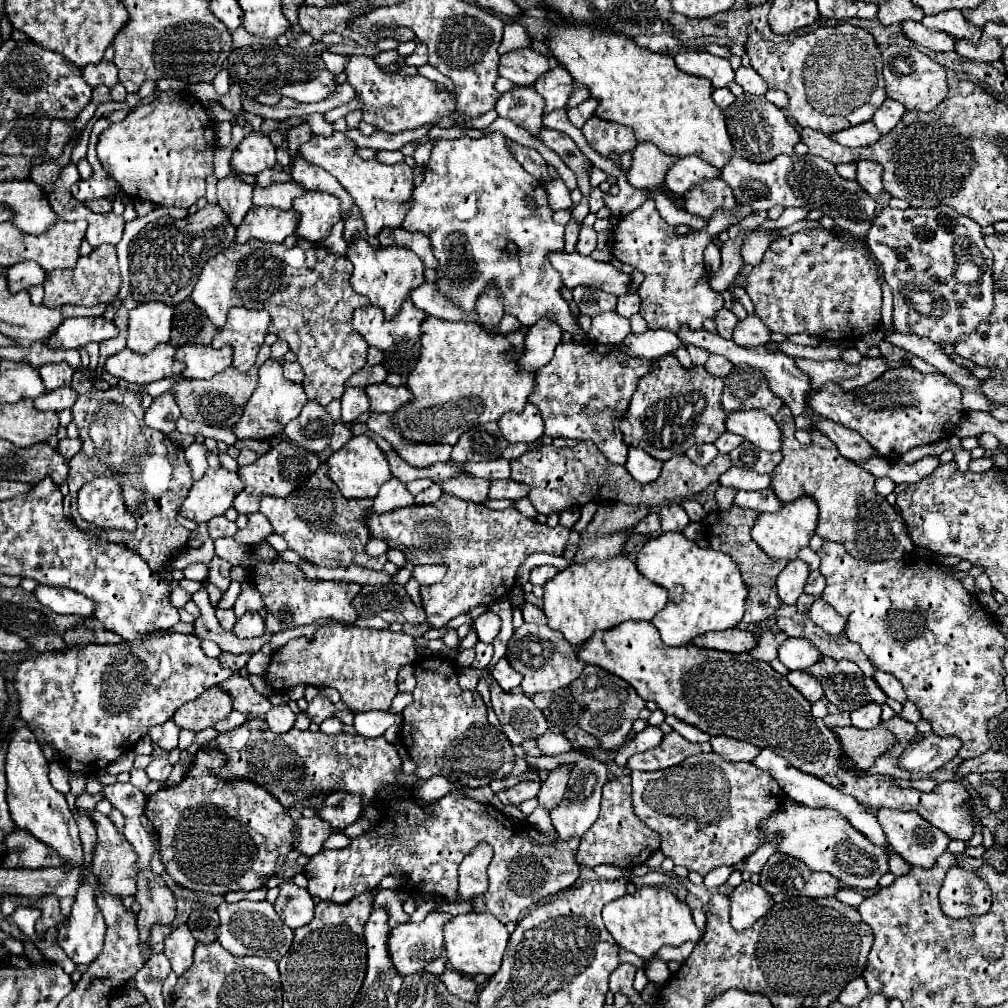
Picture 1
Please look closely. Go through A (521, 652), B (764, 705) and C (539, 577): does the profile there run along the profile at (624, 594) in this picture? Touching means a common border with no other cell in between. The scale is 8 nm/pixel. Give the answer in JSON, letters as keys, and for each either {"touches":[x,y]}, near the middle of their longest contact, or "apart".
{"A":{"touches":[562,636]},"B":{"touches":[612,628]},"C":{"touches":[550,578]}}

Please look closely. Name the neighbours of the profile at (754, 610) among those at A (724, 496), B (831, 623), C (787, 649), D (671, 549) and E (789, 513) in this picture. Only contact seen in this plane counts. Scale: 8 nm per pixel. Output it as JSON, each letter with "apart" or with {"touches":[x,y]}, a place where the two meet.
{"A":{"touches":[726,509]},"B":"apart","C":"apart","D":{"touches":[740,576]},"E":{"touches":[761,547]}}

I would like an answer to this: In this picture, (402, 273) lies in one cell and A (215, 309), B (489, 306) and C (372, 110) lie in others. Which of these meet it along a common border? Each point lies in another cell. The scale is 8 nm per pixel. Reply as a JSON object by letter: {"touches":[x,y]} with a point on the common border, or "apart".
{"A":{"touches":[350,282]},"B":"apart","C":"apart"}

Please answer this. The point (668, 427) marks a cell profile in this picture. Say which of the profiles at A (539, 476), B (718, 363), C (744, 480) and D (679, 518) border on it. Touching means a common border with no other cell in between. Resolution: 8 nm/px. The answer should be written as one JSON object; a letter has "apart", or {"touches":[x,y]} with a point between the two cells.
{"A":{"touches":[674,456]},"B":{"touches":[712,373]},"C":"apart","D":"apart"}

